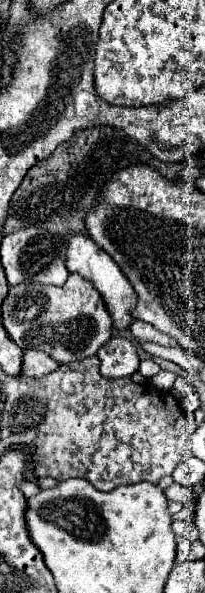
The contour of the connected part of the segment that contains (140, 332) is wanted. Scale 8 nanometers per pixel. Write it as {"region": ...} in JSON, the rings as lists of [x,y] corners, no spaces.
{"region":[[[136,320],[132,326],[130,326],[130,332],[134,334],[134,338],[138,342],[154,342],[154,344],[160,344],[160,346],[166,346],[166,348],[174,348],[176,346],[176,340],[158,332],[152,324],[148,322],[142,322],[142,320]]]}

